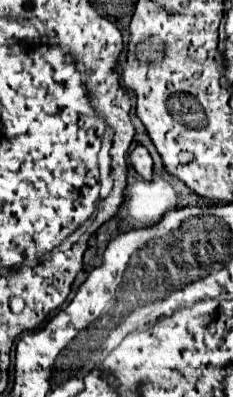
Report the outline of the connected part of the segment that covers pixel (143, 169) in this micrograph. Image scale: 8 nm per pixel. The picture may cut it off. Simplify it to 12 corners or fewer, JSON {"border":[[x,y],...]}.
{"border":[[144,146],[130,154],[134,170],[152,180],[152,156]]}

